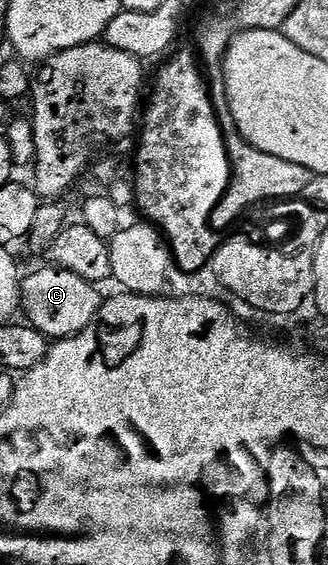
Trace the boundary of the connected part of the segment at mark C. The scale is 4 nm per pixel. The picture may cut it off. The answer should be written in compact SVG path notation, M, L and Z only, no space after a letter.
M48 267L49 269L37 269L20 278L21 307L20 312L25 313L24 320L39 331L44 337L60 339L73 337L79 331L83 331L95 319L95 315L101 309L103 294L98 286L91 281L85 281L79 275L75 275L66 269Z

